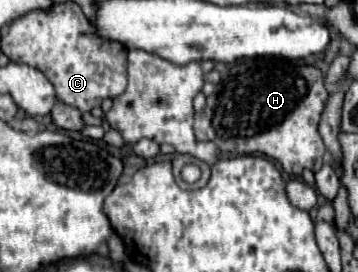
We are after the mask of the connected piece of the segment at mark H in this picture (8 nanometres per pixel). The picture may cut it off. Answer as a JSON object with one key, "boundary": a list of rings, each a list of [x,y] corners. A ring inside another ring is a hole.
{"boundary":[[[260,57],[230,63],[222,71],[222,81],[206,101],[206,109],[196,113],[194,133],[198,141],[212,141],[226,155],[262,153],[280,161],[290,175],[304,169],[318,171],[326,157],[318,123],[328,99],[322,73],[312,65],[298,65],[288,59]]]}

